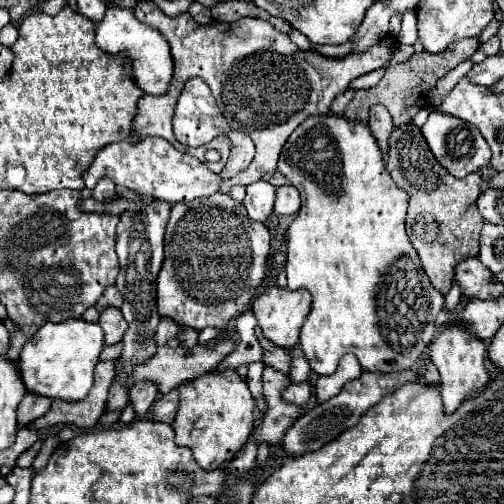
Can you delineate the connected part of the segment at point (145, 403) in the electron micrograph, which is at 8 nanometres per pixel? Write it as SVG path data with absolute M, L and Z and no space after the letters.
M143 382L143 384L135 384L133 390L129 392L129 396L131 396L129 402L131 402L133 410L135 410L135 416L145 416L149 412L149 408L151 408L153 400L159 396L159 392L157 392L155 384Z

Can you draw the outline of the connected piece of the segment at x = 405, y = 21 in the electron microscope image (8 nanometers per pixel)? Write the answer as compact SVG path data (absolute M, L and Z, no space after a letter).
M412 9L402 15L398 42L405 45L413 45L418 40L416 10Z

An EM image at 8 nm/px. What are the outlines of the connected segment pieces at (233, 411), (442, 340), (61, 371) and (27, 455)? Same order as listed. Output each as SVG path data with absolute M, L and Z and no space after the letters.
M225 370L223 374L203 374L187 384L181 384L177 390L181 402L173 422L175 442L191 448L203 470L217 470L225 462L233 460L249 440L255 426L255 398L251 396L247 382L235 370Z
M447 326L429 346L429 358L441 374L441 396L445 414L457 410L465 402L465 398L479 396L491 380L485 370L485 344L469 334L463 326Z
M69 318L61 324L47 322L35 336L31 336L17 360L19 376L27 388L37 396L59 398L65 402L79 402L89 394L93 386L93 368L99 362L103 350L103 330L99 324L89 324L81 318Z
M37 442L33 448L25 450L25 452L19 456L19 460L17 460L17 466L19 466L19 468L29 468L29 466L33 464L33 460L35 460L35 456L37 456L39 448L41 448L41 442Z

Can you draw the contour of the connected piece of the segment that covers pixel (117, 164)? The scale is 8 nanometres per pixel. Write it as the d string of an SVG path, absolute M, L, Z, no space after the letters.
M129 138L117 144L105 146L93 160L91 168L85 172L85 184L87 188L95 188L97 180L103 176L109 176L115 180L115 184L127 186L139 194L149 194L159 200L165 200L169 204L177 202L191 202L195 198L211 196L219 190L221 176L211 172L203 162L197 158L183 154L175 150L167 140L163 138L145 138L139 144L133 144Z

